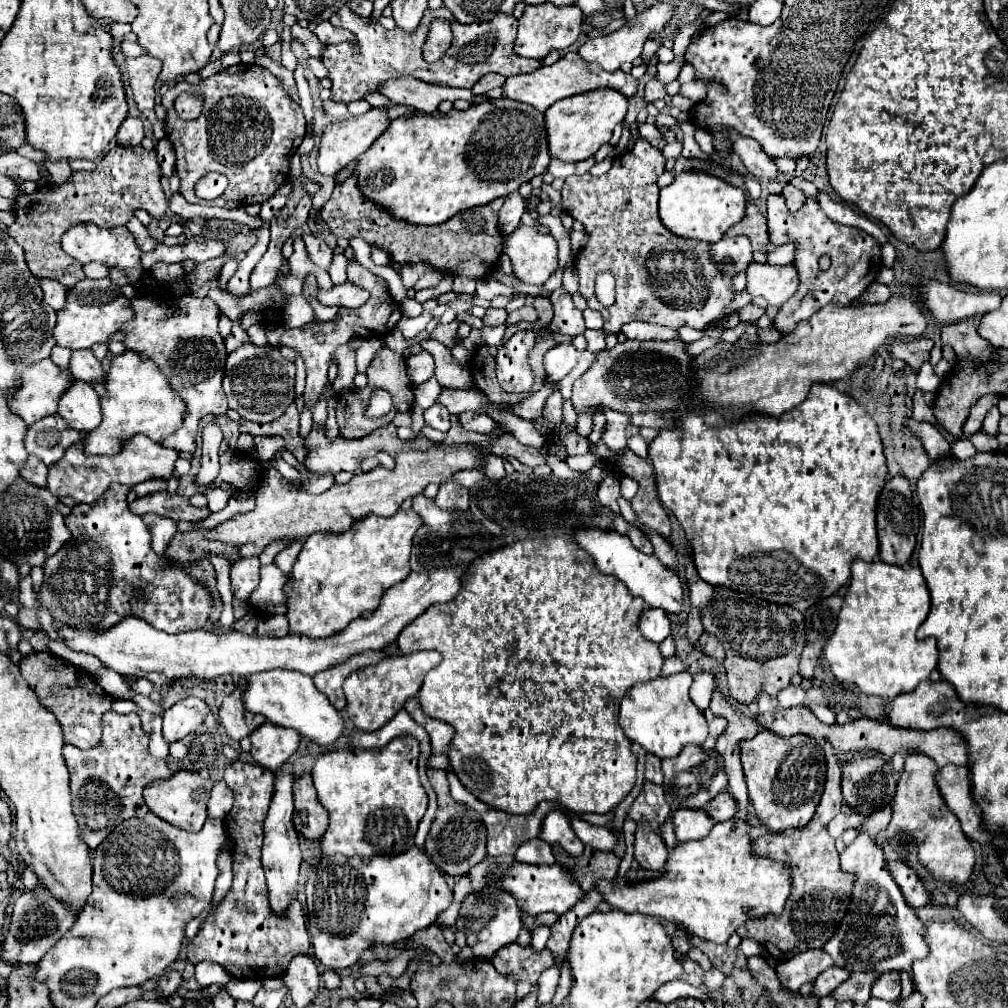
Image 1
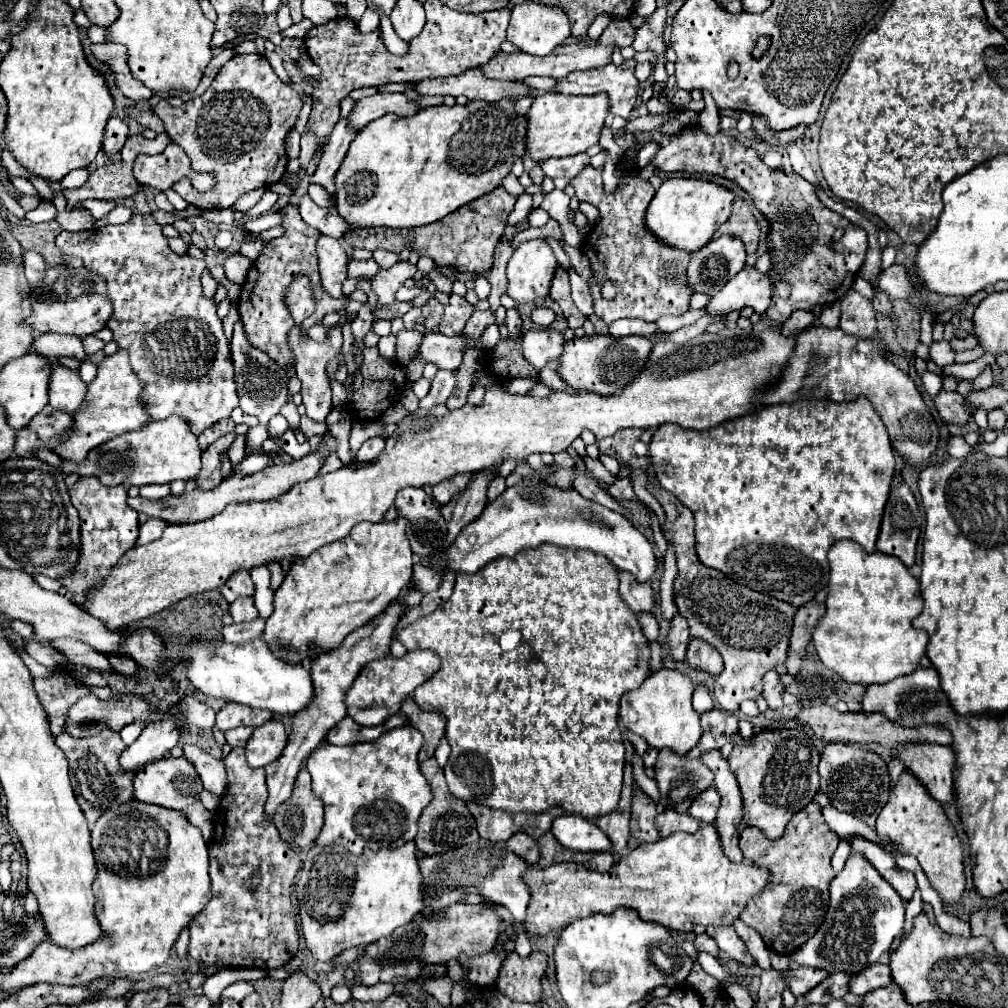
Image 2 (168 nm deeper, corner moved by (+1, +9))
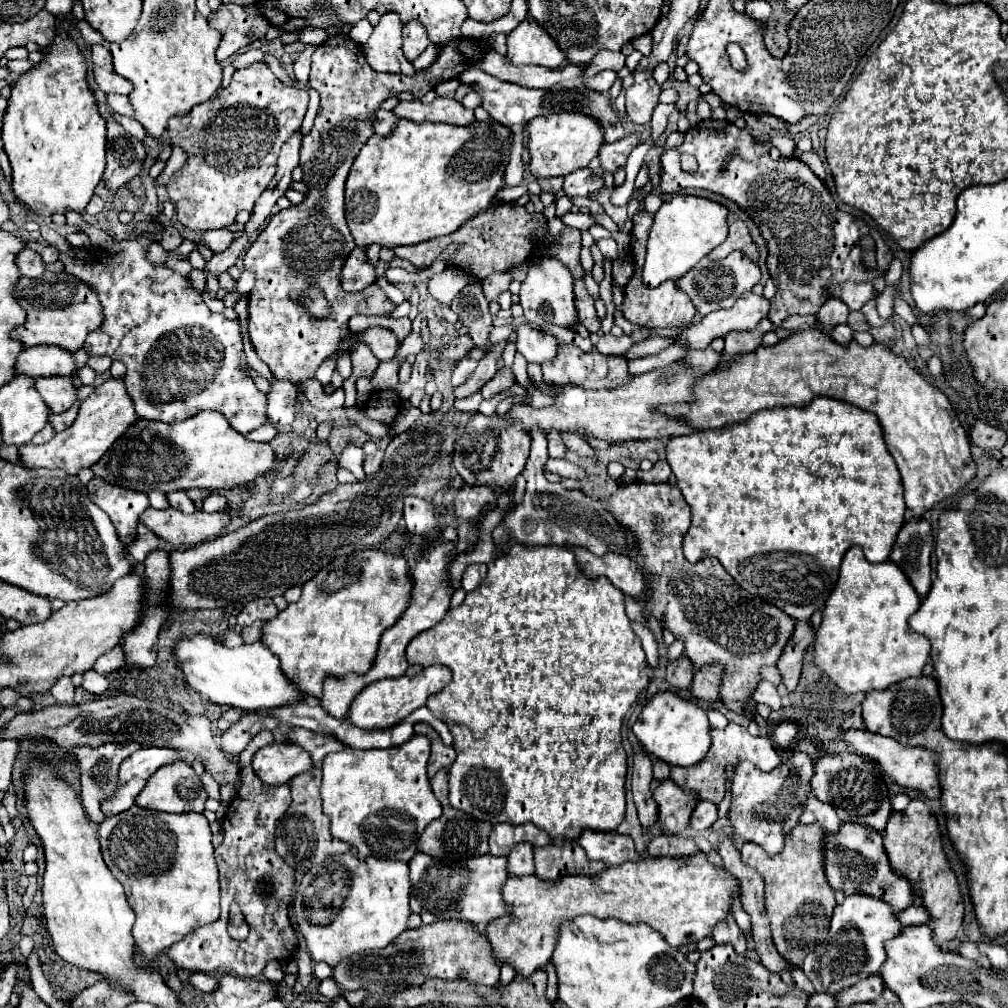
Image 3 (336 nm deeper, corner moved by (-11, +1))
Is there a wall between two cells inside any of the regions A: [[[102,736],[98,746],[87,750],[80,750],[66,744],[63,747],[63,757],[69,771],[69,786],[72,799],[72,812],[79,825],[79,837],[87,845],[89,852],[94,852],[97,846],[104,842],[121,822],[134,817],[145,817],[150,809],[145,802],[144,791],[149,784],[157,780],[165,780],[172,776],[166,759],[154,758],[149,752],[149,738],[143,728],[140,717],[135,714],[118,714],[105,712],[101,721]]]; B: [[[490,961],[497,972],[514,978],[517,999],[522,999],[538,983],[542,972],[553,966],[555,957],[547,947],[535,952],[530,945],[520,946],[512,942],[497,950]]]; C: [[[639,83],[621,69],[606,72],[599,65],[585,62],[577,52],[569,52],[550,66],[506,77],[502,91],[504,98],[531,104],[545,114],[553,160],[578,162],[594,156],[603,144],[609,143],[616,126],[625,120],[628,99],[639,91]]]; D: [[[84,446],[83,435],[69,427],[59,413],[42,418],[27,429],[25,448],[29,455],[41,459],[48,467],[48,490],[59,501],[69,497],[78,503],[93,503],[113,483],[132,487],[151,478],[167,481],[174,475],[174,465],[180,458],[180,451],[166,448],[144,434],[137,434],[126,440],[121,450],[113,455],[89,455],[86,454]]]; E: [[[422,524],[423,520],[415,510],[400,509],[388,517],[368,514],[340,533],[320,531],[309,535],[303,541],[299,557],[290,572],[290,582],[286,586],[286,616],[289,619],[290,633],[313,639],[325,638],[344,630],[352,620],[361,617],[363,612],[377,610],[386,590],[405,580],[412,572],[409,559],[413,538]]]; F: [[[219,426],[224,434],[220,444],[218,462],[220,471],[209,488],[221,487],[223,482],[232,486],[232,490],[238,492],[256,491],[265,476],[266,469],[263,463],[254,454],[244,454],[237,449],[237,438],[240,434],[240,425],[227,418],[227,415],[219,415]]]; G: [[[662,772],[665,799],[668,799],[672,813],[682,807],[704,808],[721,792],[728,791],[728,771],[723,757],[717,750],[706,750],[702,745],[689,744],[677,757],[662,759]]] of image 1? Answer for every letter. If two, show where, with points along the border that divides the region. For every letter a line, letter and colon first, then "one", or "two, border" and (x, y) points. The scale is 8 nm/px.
A: one
B: one
C: two, border (627, 99), (617, 89), (602, 87), (561, 98), (543, 112)
D: two, border (82, 438), (69, 445), (64, 450), (60, 459), (54, 461), (48, 467)
E: one
F: one
G: one

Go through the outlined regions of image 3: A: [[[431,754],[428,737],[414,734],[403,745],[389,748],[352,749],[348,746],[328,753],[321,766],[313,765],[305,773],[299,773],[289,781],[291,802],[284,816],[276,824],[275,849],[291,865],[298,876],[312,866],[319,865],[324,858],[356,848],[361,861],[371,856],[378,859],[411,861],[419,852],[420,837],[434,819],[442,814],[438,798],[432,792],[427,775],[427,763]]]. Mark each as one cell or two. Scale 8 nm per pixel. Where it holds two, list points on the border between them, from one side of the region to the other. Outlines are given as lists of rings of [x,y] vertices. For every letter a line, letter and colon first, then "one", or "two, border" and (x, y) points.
A: two, border (321, 766), (319, 793), (322, 810), (330, 821), (331, 833), (344, 840), (351, 847)

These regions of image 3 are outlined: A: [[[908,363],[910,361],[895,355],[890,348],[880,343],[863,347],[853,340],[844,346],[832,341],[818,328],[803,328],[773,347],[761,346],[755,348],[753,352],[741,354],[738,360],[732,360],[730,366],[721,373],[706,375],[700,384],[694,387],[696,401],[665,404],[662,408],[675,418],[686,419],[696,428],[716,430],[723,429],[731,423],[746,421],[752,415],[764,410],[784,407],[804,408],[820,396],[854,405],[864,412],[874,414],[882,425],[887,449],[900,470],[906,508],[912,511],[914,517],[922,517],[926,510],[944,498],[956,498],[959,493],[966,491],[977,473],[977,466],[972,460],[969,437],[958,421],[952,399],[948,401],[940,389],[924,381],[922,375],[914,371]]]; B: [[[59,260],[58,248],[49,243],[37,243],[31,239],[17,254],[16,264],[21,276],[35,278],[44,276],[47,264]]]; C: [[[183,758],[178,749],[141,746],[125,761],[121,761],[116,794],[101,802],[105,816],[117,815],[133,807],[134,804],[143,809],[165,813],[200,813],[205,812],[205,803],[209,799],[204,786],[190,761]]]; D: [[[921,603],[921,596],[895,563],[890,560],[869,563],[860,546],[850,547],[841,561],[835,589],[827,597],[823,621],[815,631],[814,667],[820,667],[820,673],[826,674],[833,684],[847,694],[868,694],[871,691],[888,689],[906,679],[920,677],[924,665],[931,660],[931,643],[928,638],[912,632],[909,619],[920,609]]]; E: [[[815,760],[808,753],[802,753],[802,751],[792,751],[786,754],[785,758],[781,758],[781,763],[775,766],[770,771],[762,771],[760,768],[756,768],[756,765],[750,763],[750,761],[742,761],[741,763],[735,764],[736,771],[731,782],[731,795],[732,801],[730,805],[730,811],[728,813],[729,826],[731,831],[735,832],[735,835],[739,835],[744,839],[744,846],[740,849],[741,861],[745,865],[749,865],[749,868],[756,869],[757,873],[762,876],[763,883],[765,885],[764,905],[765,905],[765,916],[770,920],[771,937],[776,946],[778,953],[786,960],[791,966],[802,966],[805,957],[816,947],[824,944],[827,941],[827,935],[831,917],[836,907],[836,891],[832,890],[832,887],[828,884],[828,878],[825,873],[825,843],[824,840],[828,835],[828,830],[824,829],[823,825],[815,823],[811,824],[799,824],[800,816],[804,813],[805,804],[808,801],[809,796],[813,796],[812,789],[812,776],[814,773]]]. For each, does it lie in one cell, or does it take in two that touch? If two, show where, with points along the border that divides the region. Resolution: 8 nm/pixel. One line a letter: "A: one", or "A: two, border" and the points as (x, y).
A: one
B: two, border (25, 245), (34, 250), (46, 264)
C: two, border (183, 758), (172, 761), (169, 764), (163, 764), (146, 781), (135, 797), (135, 803)
D: one
E: two, border (798, 823), (785, 837), (783, 849), (775, 854), (769, 854), (756, 843), (745, 842)

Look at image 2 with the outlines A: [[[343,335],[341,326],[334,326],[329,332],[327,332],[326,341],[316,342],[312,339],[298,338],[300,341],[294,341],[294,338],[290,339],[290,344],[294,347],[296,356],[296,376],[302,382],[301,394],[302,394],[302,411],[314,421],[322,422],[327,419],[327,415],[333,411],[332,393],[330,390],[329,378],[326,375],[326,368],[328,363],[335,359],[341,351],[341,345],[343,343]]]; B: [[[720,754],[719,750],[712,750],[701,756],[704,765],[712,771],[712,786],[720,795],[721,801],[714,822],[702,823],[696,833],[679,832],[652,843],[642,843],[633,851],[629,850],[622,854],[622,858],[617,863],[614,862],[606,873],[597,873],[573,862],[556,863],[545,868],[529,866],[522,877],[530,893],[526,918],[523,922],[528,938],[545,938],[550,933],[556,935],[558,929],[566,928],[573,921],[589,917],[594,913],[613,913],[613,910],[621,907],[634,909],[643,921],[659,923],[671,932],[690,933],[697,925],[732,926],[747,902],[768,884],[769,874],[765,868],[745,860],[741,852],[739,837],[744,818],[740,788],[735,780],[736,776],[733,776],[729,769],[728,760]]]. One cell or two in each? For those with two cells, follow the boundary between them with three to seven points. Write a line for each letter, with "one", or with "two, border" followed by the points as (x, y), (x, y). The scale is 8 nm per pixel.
A: one
B: two, border (713, 823), (723, 854), (734, 862), (745, 860)

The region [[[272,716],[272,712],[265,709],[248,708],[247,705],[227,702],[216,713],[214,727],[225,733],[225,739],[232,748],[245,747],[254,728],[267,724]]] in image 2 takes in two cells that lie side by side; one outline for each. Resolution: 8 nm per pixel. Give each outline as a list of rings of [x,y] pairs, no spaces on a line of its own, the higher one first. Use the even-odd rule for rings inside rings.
[[[227,702],[216,713],[214,727],[222,733],[240,726],[260,727],[267,724],[272,716],[272,712],[265,709],[248,708],[247,705]]]
[[[240,726],[235,727],[234,729],[229,729],[225,732],[225,739],[232,748],[245,747],[248,738],[251,737],[254,732],[254,728],[255,727],[251,726]]]

